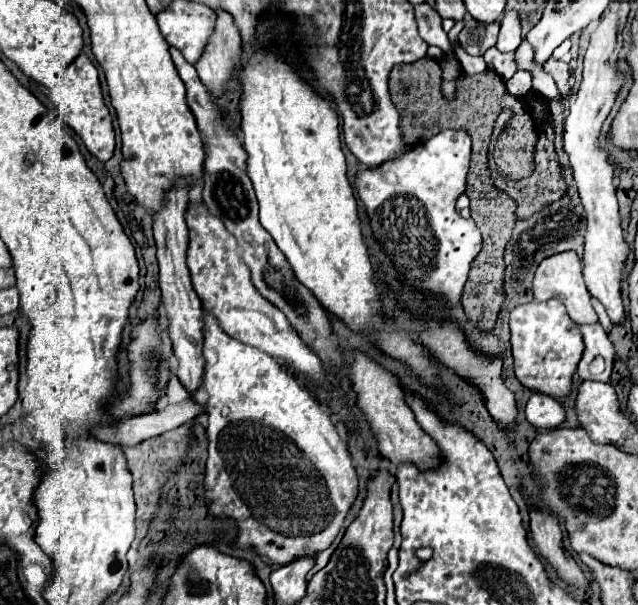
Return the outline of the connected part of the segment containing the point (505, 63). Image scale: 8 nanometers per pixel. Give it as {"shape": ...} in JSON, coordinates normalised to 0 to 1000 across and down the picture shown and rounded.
{"shape":[[[768,79],[762,89],[759,89],[759,99],[762,106],[774,106],[781,126],[787,126],[790,132],[799,132],[809,119],[812,119],[812,109],[809,109],[809,86],[781,86],[777,79]]]}

